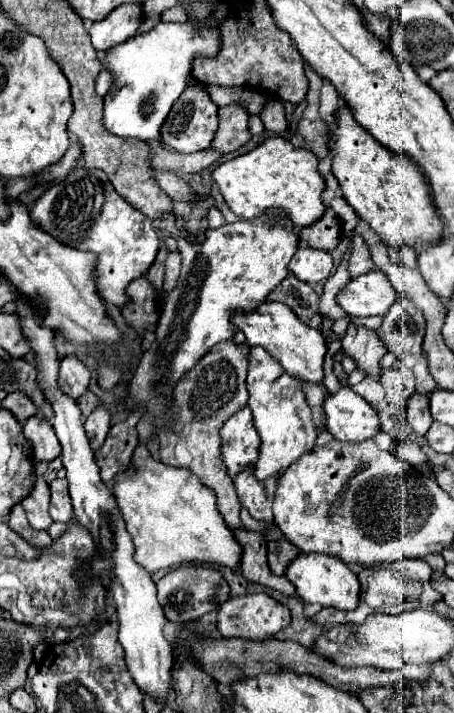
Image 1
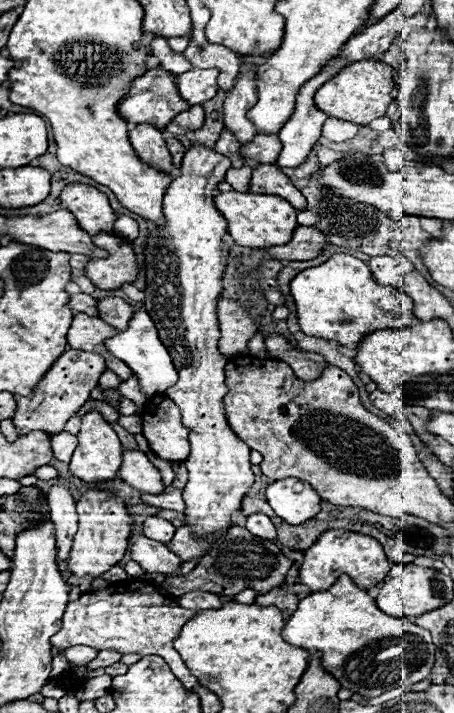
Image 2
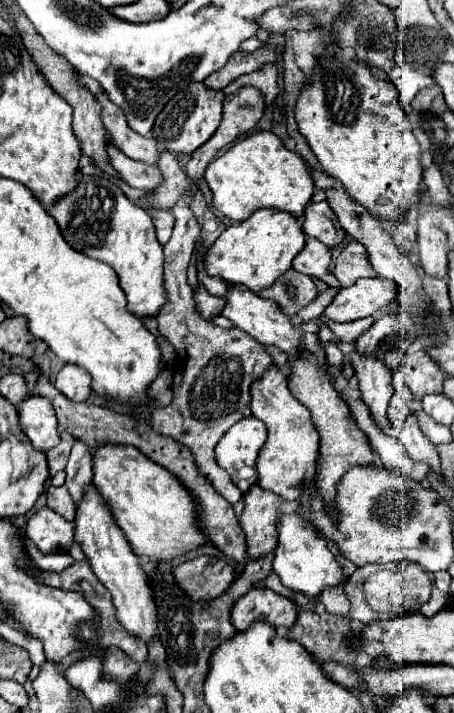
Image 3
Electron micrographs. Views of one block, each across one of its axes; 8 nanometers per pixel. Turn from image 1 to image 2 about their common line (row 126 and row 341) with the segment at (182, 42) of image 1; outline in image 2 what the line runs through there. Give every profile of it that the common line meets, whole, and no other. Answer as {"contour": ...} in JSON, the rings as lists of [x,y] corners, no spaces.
{"contour":[[[136,310],[134,312],[134,318],[130,320],[130,326],[128,330],[116,334],[114,338],[106,340],[106,348],[120,360],[124,360],[132,372],[138,376],[138,382],[140,382],[140,390],[150,398],[150,396],[156,396],[156,394],[162,394],[166,392],[174,382],[176,382],[176,368],[172,364],[172,358],[166,350],[166,346],[160,342],[158,338],[158,332],[154,328],[154,322],[150,320],[150,316],[144,312],[144,310]]]}

